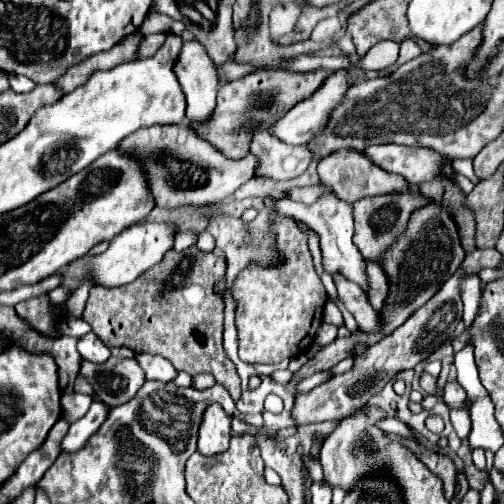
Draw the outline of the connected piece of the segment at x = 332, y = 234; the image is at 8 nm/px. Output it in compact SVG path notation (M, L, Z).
M323 193L313 205L303 205L295 203L291 199L277 201L277 209L283 215L289 215L297 221L303 221L309 229L313 229L321 237L321 251L323 251L323 267L329 275L335 271L345 275L349 281L355 281L363 291L369 289L367 279L365 279L365 267L363 267L363 255L351 241L353 237L353 205L339 199L335 193Z

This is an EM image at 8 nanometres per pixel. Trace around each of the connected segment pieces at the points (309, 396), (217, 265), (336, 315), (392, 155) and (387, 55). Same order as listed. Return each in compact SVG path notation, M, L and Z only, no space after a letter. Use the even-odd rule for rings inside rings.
M471 249L461 265L461 269L443 283L439 293L429 299L419 311L415 311L407 323L403 323L399 329L395 329L387 339L381 339L379 343L371 345L365 353L353 357L353 367L337 375L319 387L311 389L309 393L297 395L295 407L293 407L293 417L299 425L307 423L321 423L321 421L337 421L347 415L353 415L357 409L361 409L373 395L381 393L381 389L401 371L413 369L419 361L425 361L433 351L437 351L453 333L457 323L461 321L463 315L463 303L459 301L459 279L465 273L477 273L483 267L495 267L499 265L499 259L503 255L499 251L492 249Z
M189 247L185 251L167 251L161 263L139 275L135 283L121 287L103 287L95 285L85 303L83 319L93 327L93 333L107 347L129 347L133 351L143 351L151 355L161 355L173 363L177 371L187 371L189 375L211 373L217 383L221 383L231 397L237 401L241 395L241 381L233 361L227 357L223 349L223 297L215 291L217 283L225 277L227 263L213 253L205 253L197 247Z
M327 302L323 312L323 322L333 324L338 327L344 324L342 313L336 307L335 302Z
M379 145L369 147L365 155L371 155L379 167L389 173L397 173L405 177L405 181L415 187L427 179L433 179L445 157L437 155L437 151L425 147L399 147L399 145Z
M391 40L380 41L361 58L357 66L364 70L383 70L396 62L399 46Z

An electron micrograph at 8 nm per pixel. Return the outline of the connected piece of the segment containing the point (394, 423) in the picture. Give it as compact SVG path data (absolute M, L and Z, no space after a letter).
M387 417L387 419L381 419L381 421L377 421L377 423L375 423L375 427L377 427L377 429L381 429L381 431L385 431L385 433L407 435L407 437L415 439L415 437L413 437L413 433L409 431L409 427L407 427L403 421L399 421L397 417Z

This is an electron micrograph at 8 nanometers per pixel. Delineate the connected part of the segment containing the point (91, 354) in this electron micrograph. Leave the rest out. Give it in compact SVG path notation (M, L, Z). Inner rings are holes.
M87 333L85 337L79 339L79 353L85 361L91 361L91 363L105 363L109 359L109 349L103 347L103 343L99 343L99 339L93 335L93 333Z

